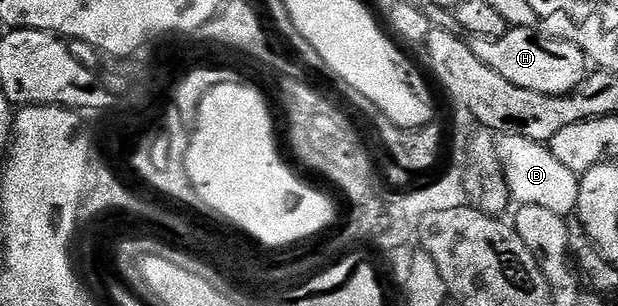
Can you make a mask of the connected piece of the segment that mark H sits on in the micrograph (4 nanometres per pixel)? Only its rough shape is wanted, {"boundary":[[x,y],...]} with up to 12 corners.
{"boundary":[[546,30],[477,36],[473,54],[513,86],[565,96],[589,61]]}

